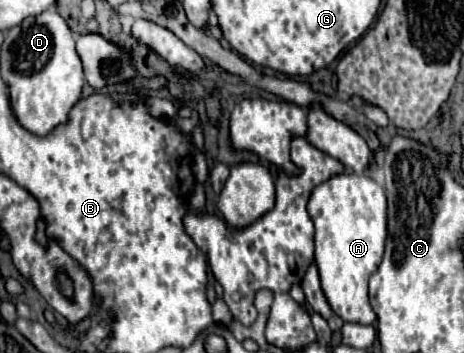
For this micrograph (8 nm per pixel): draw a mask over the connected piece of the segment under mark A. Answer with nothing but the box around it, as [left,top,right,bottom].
[308,175,388,325]

